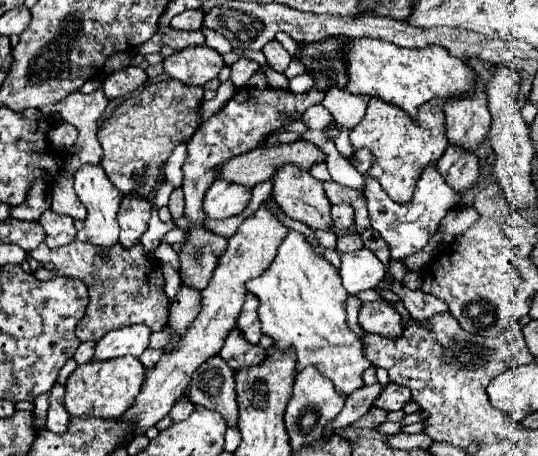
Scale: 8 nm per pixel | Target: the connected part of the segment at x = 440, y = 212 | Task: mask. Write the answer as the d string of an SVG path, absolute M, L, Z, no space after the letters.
M429 165L417 185L415 185L415 193L413 193L413 199L405 205L397 205L383 189L381 185L377 183L377 179L371 179L371 177L365 177L365 183L367 183L367 209L369 209L369 219L371 219L371 227L381 235L381 239L389 245L389 257L391 259L407 259L409 255L421 251L429 239L433 237L433 233L437 231L439 227L439 221L447 215L449 209L453 209L455 205L461 203L463 199L463 193L455 193L447 183L445 179L439 175L439 171L435 169L435 165Z

